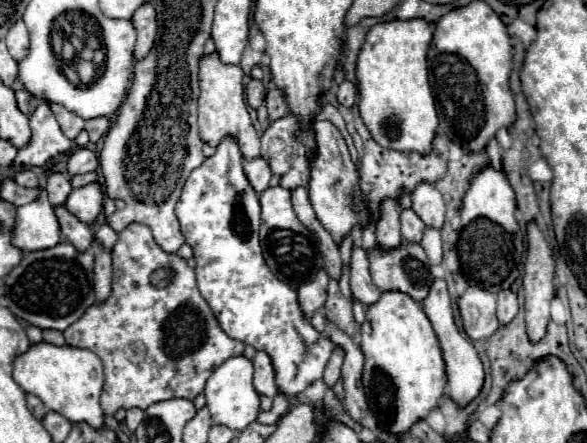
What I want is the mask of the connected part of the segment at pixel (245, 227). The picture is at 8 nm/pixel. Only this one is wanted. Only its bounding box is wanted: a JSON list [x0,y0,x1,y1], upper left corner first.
[175,136,335,396]

